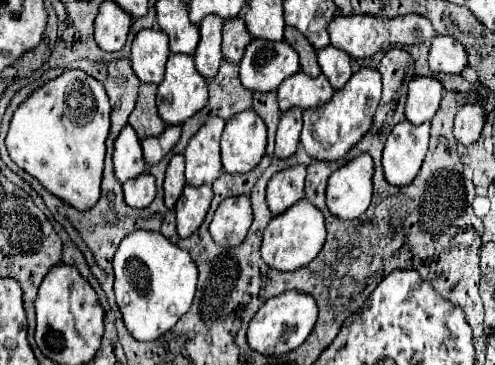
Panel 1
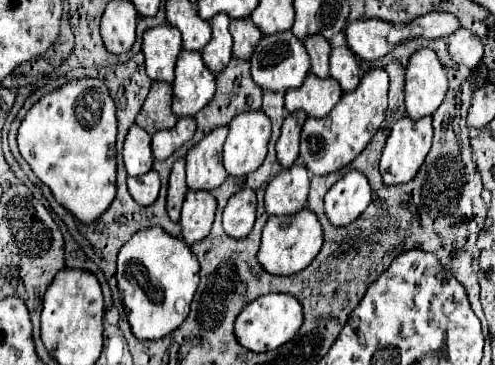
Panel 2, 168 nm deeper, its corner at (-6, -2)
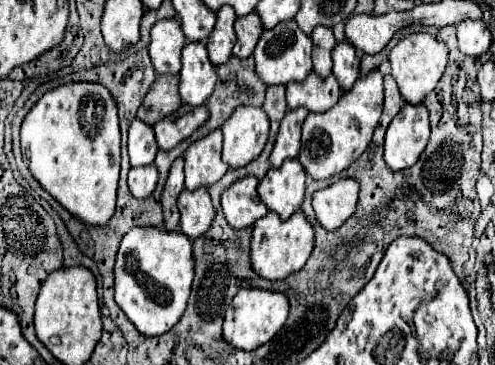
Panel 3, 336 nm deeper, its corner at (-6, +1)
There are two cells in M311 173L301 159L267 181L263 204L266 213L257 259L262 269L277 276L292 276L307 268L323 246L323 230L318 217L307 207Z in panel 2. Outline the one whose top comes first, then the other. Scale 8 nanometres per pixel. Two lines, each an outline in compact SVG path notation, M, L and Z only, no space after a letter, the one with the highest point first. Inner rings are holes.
M301 159L267 181L263 204L266 216L298 214L307 205L311 173Z
M307 207L298 214L266 216L257 259L262 269L277 276L292 276L307 268L323 246L323 230L318 217Z

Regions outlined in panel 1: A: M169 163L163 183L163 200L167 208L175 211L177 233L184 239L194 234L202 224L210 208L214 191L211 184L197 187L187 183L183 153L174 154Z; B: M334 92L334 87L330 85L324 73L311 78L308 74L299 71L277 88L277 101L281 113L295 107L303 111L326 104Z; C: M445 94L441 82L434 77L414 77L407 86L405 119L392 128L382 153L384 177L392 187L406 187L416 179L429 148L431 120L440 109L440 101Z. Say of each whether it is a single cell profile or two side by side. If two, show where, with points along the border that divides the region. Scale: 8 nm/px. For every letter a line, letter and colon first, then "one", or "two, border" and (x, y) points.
A: two, border (186, 182), (174, 204), (174, 208)
B: one
C: two, border (404, 119), (415, 124), (430, 121)

